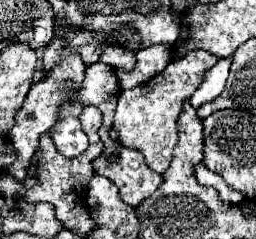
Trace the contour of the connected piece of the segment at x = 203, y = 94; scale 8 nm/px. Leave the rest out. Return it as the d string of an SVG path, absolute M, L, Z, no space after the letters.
M221 58L211 70L207 70L203 84L191 96L191 106L195 110L199 110L207 102L213 102L223 92L229 76L229 66L231 66L231 58Z

